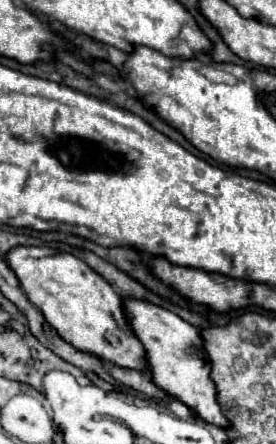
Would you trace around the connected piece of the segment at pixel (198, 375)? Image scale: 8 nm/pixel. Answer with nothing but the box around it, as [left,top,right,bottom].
[122,297,228,427]

